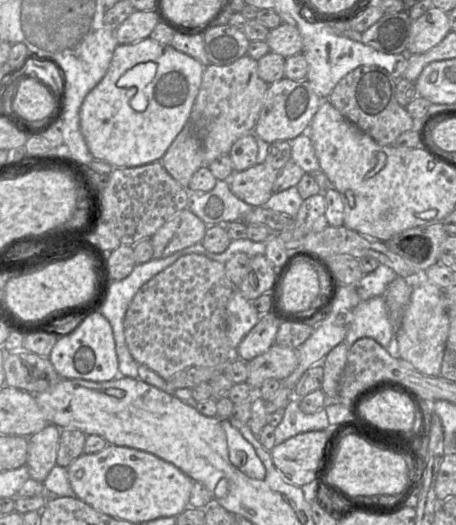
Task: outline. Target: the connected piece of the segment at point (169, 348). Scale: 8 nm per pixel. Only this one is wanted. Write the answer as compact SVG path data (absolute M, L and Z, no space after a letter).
M187 254L177 259L172 265L158 273L147 283L145 283L132 299L124 318L124 331L126 343L132 357L139 363L147 366L152 371L160 375L164 380L168 381L176 373L190 367L214 367L235 358L235 350L233 350L227 338L226 324L226 306L235 291L233 283L226 274L225 265L209 259L201 254Z

